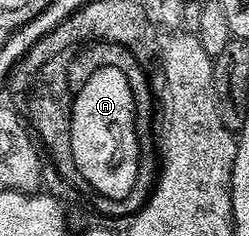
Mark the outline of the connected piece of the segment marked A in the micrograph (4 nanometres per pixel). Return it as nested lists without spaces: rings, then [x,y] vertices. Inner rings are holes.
[[[111,64],[95,68],[87,88],[81,89],[79,104],[73,106],[73,128],[69,132],[69,141],[73,159],[92,193],[109,198],[125,198],[125,194],[133,190],[133,182],[137,178],[138,140],[134,130],[133,90],[129,90],[124,69],[114,68]]]

